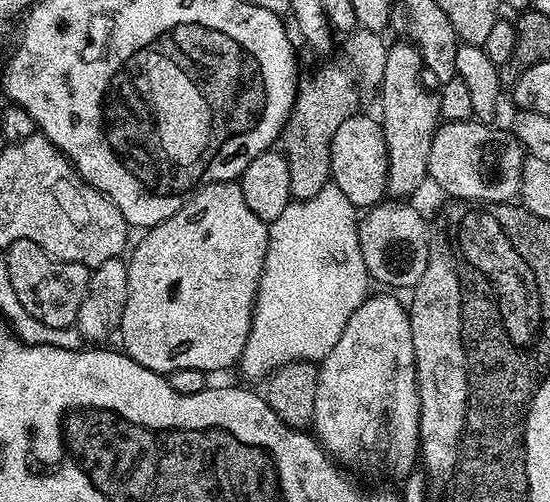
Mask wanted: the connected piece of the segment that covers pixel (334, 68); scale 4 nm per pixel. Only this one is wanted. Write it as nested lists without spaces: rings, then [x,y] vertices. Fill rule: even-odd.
[[[357,28],[343,39],[344,58],[321,61],[324,63],[309,78],[299,79],[292,111],[278,139],[286,164],[290,166],[290,192],[294,196],[309,198],[329,185],[330,179],[322,176],[322,168],[330,166],[332,137],[342,120],[350,120],[350,116],[361,109],[360,97],[367,90],[375,91],[384,78],[389,48],[384,40],[379,34]],[[300,158],[304,167],[298,166]]]

